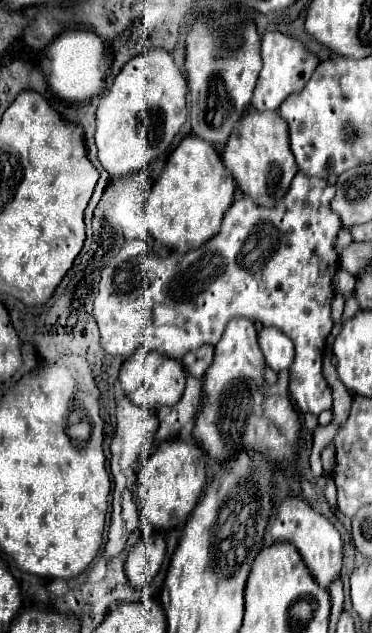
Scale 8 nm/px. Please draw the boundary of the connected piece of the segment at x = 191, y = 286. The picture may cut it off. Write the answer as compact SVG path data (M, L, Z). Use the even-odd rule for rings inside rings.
M298 172L284 194L284 198L272 206L262 208L252 198L242 196L234 200L222 218L222 226L216 236L206 240L196 250L186 254L172 252L166 258L154 256L146 250L144 240L126 242L114 260L102 270L98 296L94 300L94 318L100 328L100 344L112 356L128 358L140 346L166 354L170 358L184 358L190 350L198 350L204 344L218 344L226 322L242 316L264 326L282 330L294 342L294 362L290 367L289 393L302 414L310 412L318 416L324 410L332 410L332 390L322 376L322 354L324 342L332 330L330 304L334 298L334 276L338 272L338 250L336 238L342 230L338 214L332 212L330 200L336 188L322 178L310 178ZM166 304L180 318L170 326L154 324L154 306Z

